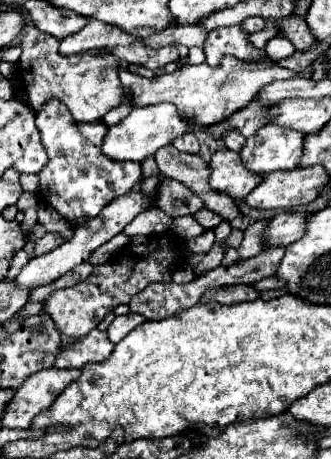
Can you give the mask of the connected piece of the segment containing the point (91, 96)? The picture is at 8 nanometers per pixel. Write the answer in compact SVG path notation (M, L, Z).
M36 28L30 30L20 42L22 56L18 68L22 72L28 72L30 76L36 76L36 94L30 94L32 96L30 106L34 110L42 108L42 104L48 98L58 98L68 106L76 122L94 122L124 102L124 86L118 78L118 70L120 70L118 58L98 48L62 56L58 52L58 44L60 44L58 38L48 36L46 32Z

